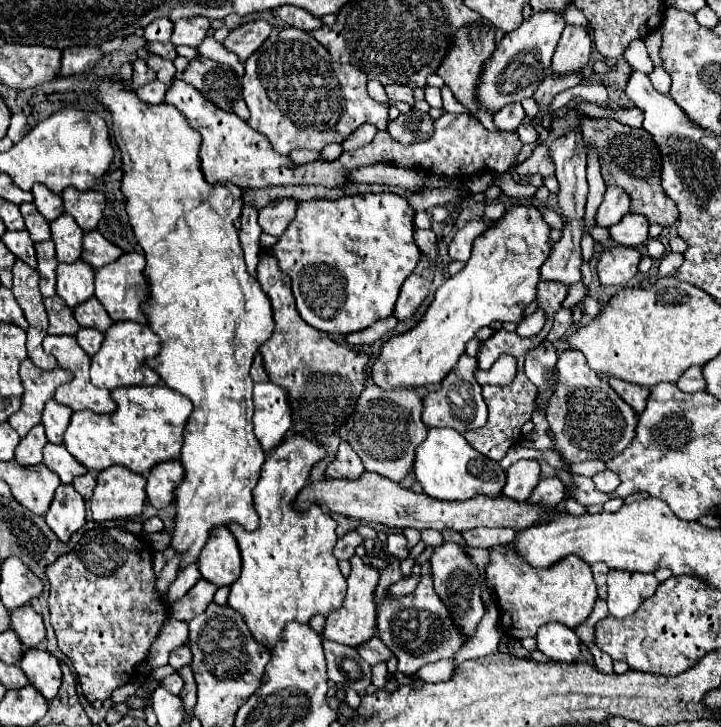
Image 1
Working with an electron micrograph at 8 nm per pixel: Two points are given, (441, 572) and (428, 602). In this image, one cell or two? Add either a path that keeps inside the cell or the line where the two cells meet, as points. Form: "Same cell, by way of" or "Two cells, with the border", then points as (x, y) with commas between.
Two cells, with the border (429, 567), (431, 569), (434, 590), (444, 601), (448, 610), (451, 610), (456, 626), (459, 626), (460, 630), (464, 633), (465, 641)

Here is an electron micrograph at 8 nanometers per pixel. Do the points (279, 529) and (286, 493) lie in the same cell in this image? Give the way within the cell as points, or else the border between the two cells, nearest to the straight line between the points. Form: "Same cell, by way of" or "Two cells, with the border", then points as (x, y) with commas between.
Same cell, by way of (284, 526)

